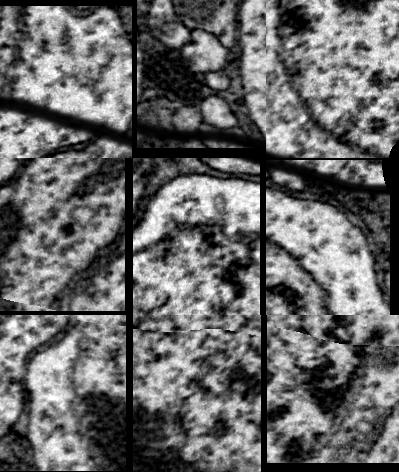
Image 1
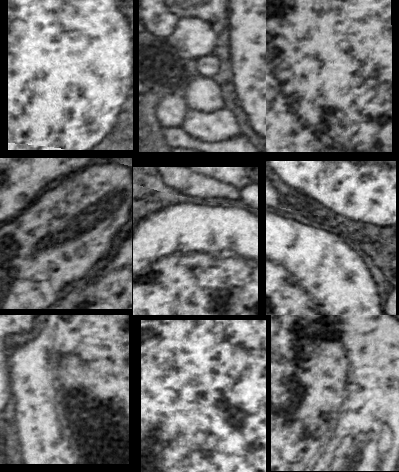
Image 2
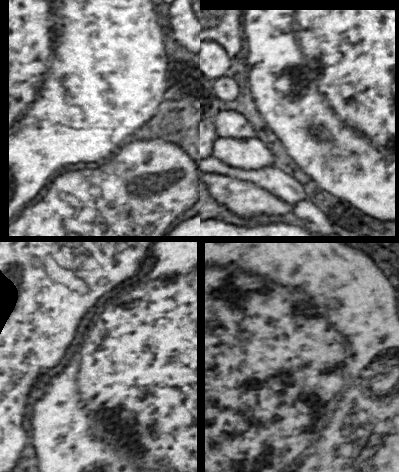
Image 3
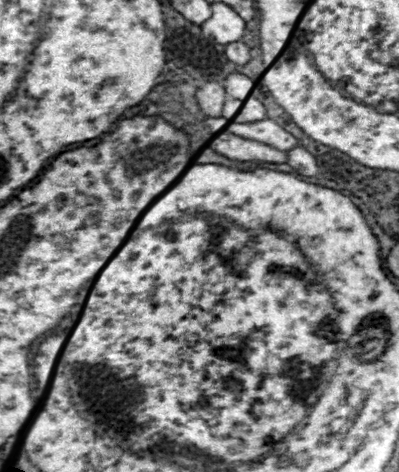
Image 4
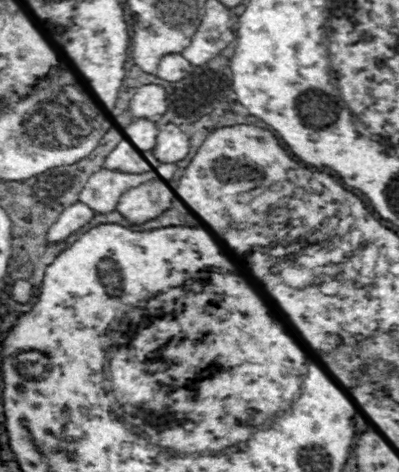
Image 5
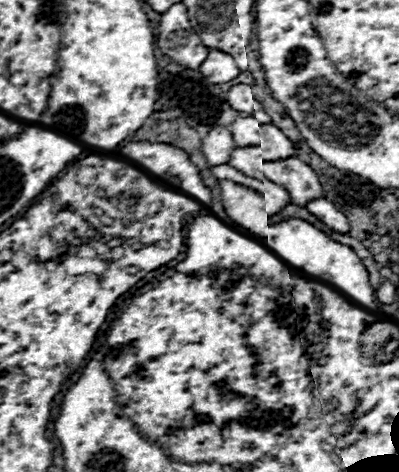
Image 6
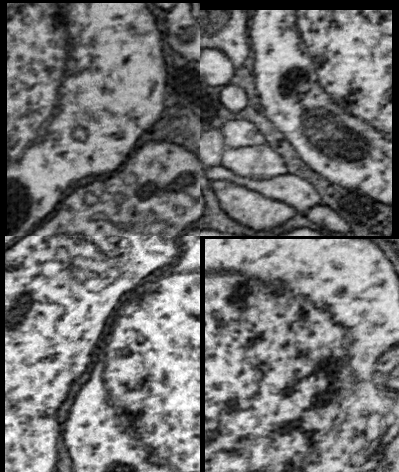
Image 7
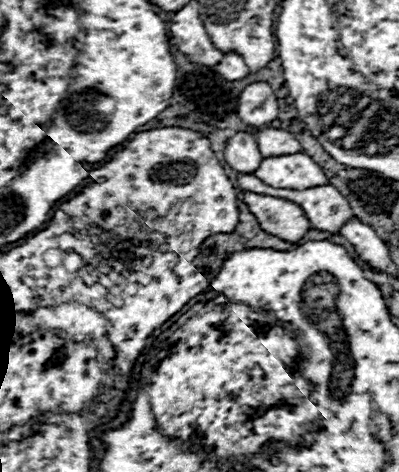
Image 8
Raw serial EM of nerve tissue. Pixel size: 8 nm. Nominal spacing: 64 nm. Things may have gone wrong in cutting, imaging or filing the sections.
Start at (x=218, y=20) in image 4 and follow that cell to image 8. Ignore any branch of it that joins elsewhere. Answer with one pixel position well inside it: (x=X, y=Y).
(x=232, y=66)

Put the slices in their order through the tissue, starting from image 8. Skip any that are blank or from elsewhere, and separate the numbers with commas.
8, 5, 6, 7, 3, 4, 1, 2

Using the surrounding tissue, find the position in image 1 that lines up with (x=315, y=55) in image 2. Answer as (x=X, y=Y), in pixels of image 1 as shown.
(x=333, y=67)

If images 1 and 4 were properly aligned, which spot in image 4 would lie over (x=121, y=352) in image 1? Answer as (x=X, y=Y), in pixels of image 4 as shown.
(x=106, y=320)

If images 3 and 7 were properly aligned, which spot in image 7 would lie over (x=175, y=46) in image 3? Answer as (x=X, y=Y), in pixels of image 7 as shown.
(x=173, y=52)

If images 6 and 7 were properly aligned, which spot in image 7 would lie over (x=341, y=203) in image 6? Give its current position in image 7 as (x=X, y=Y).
(x=348, y=216)

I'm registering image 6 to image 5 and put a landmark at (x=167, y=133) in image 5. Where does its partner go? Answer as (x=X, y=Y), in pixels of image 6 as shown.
(x=228, y=138)

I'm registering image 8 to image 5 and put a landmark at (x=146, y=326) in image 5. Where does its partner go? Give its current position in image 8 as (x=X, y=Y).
(x=285, y=338)

